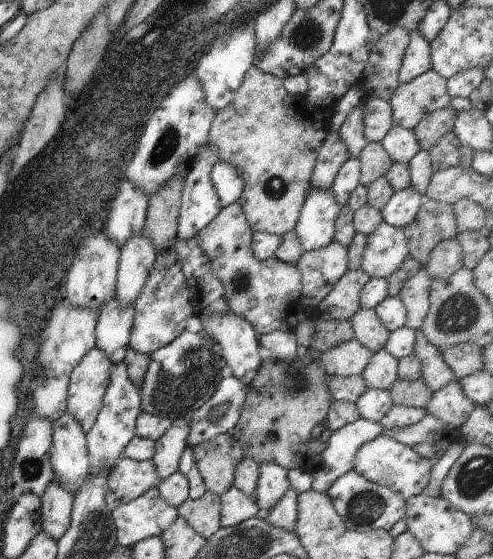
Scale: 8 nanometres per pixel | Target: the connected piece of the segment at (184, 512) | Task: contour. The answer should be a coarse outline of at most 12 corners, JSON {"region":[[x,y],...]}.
{"region":[[208,490],[177,512],[198,535],[220,529],[220,497]]}

